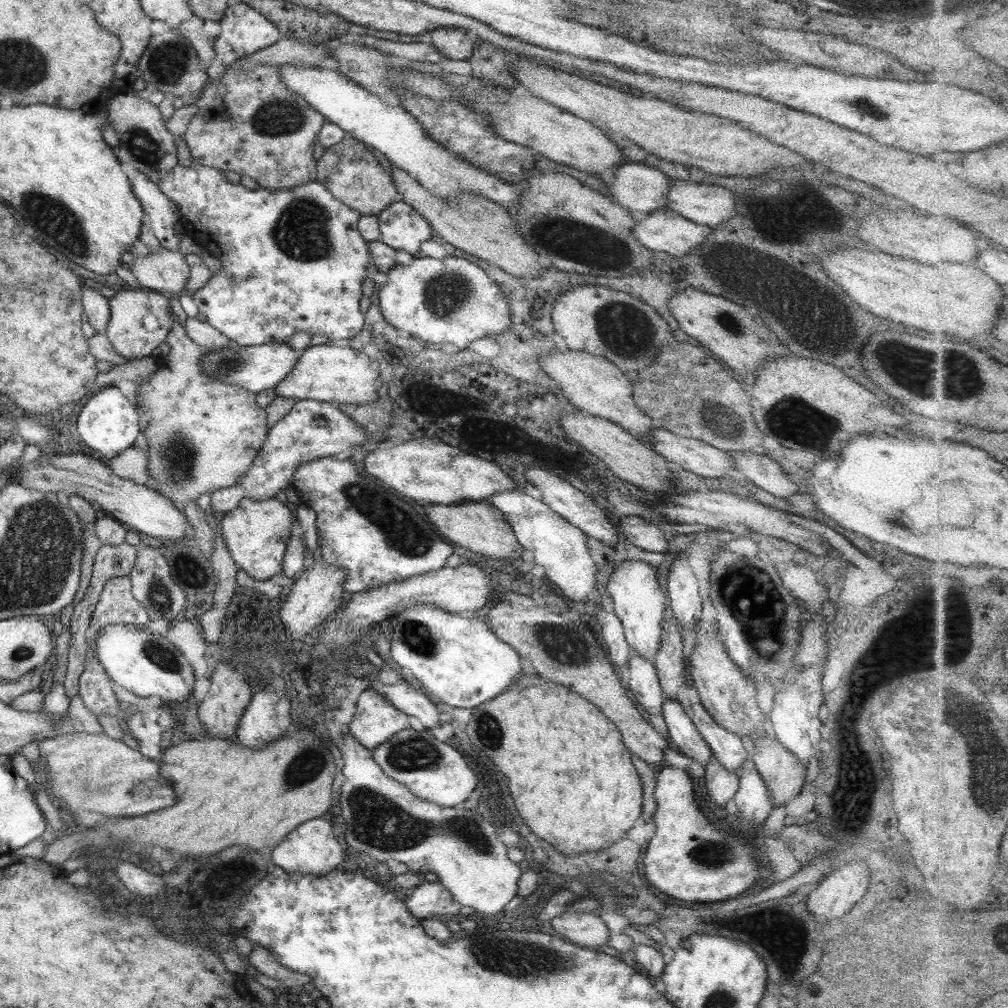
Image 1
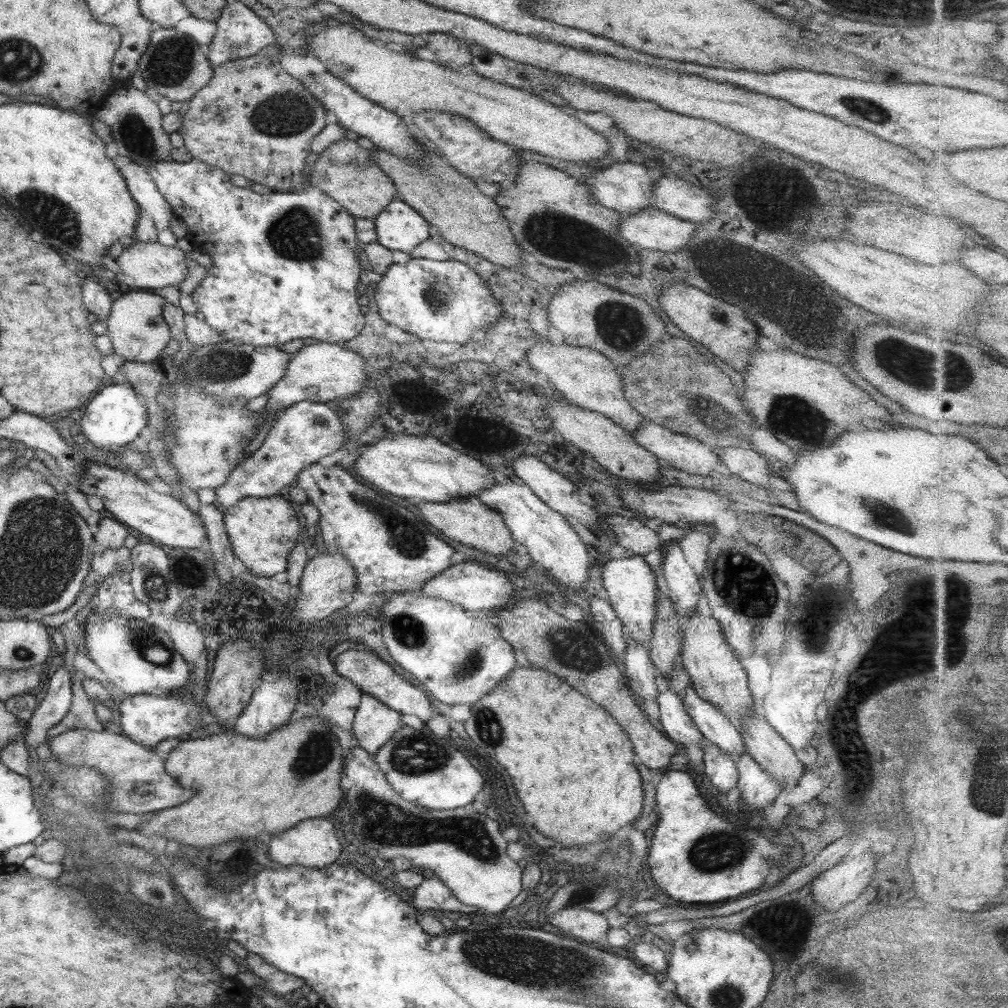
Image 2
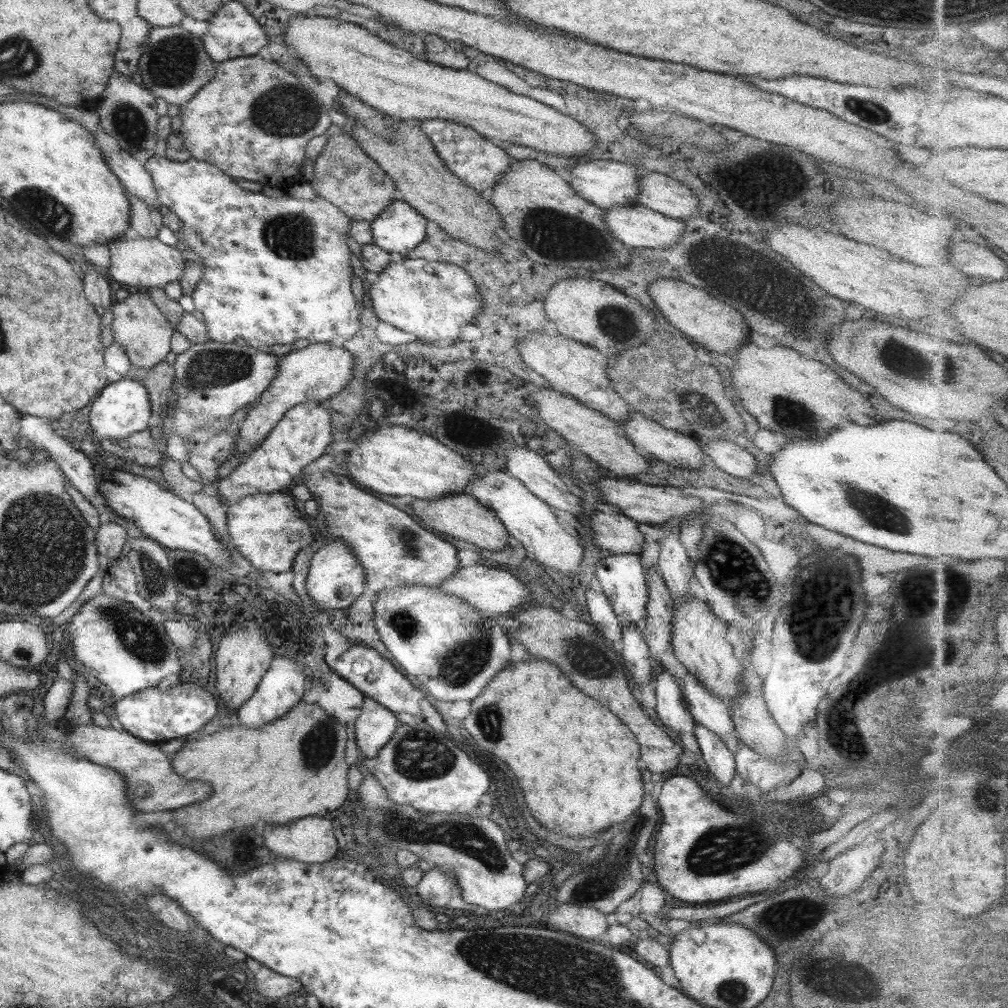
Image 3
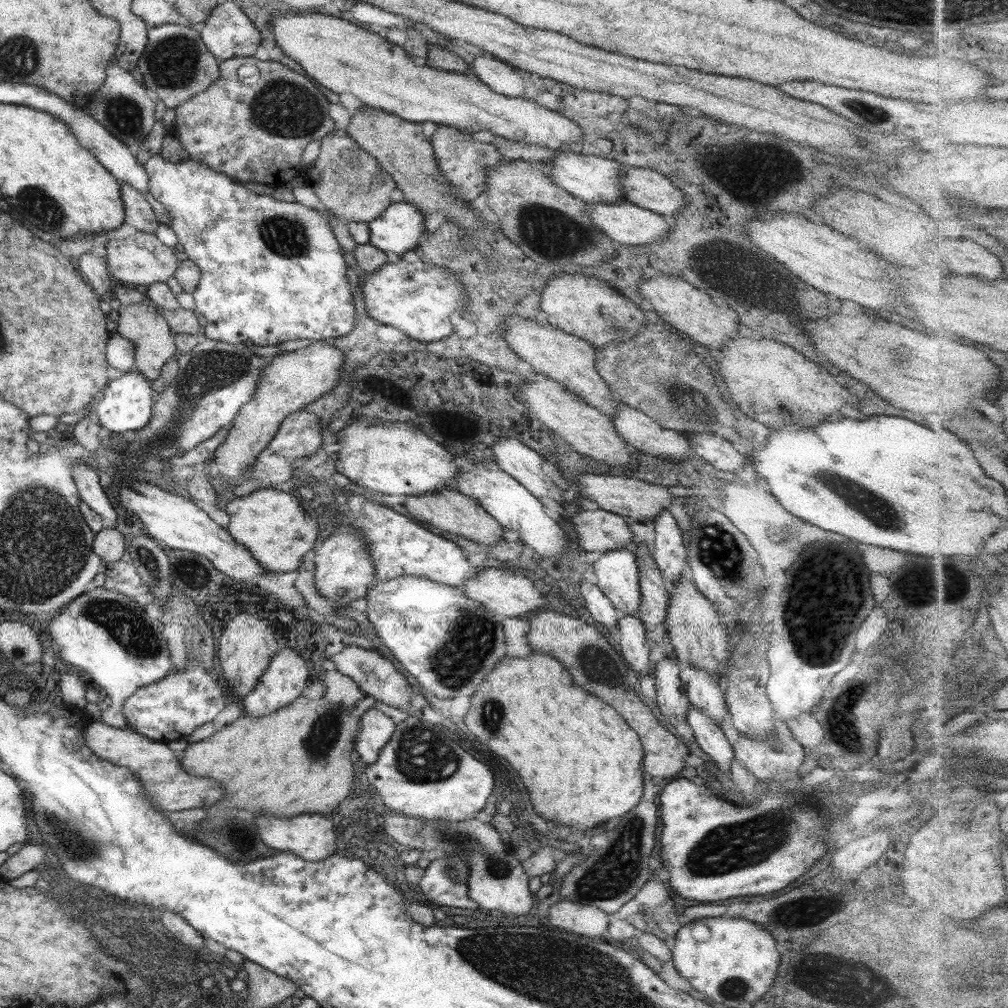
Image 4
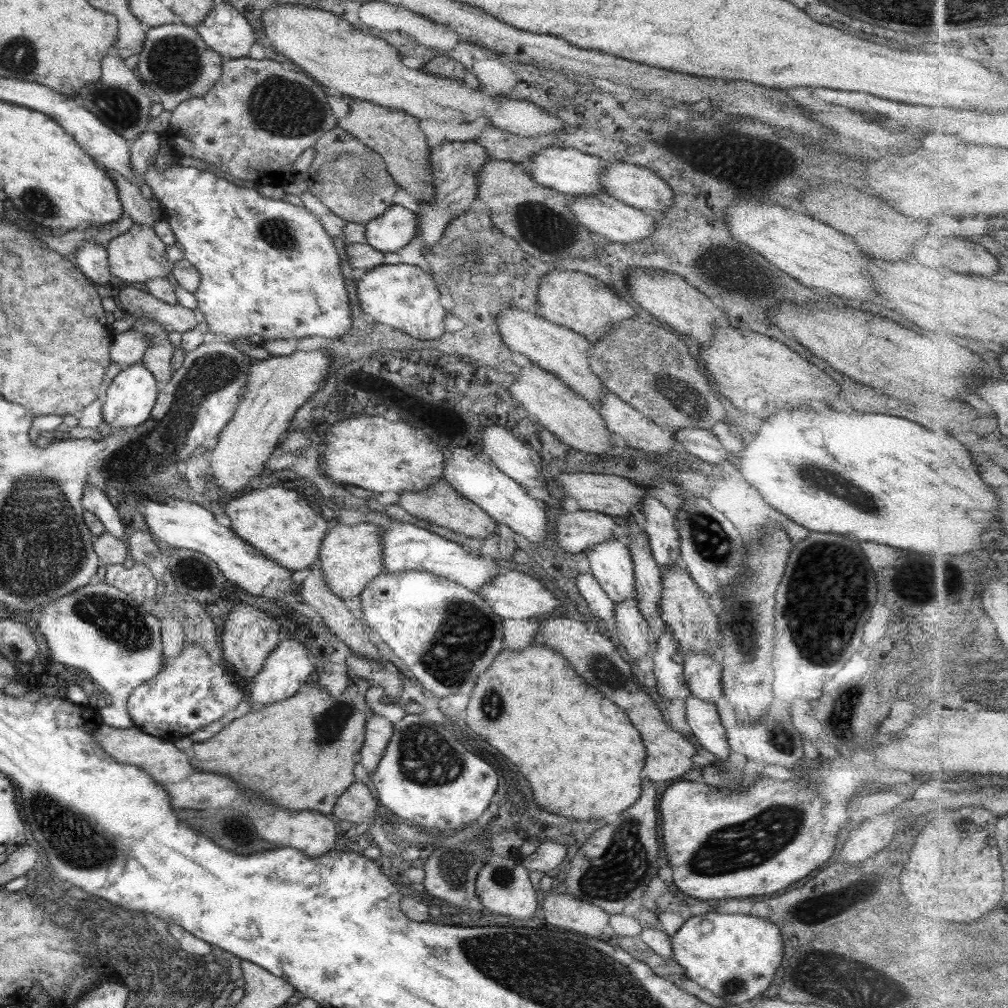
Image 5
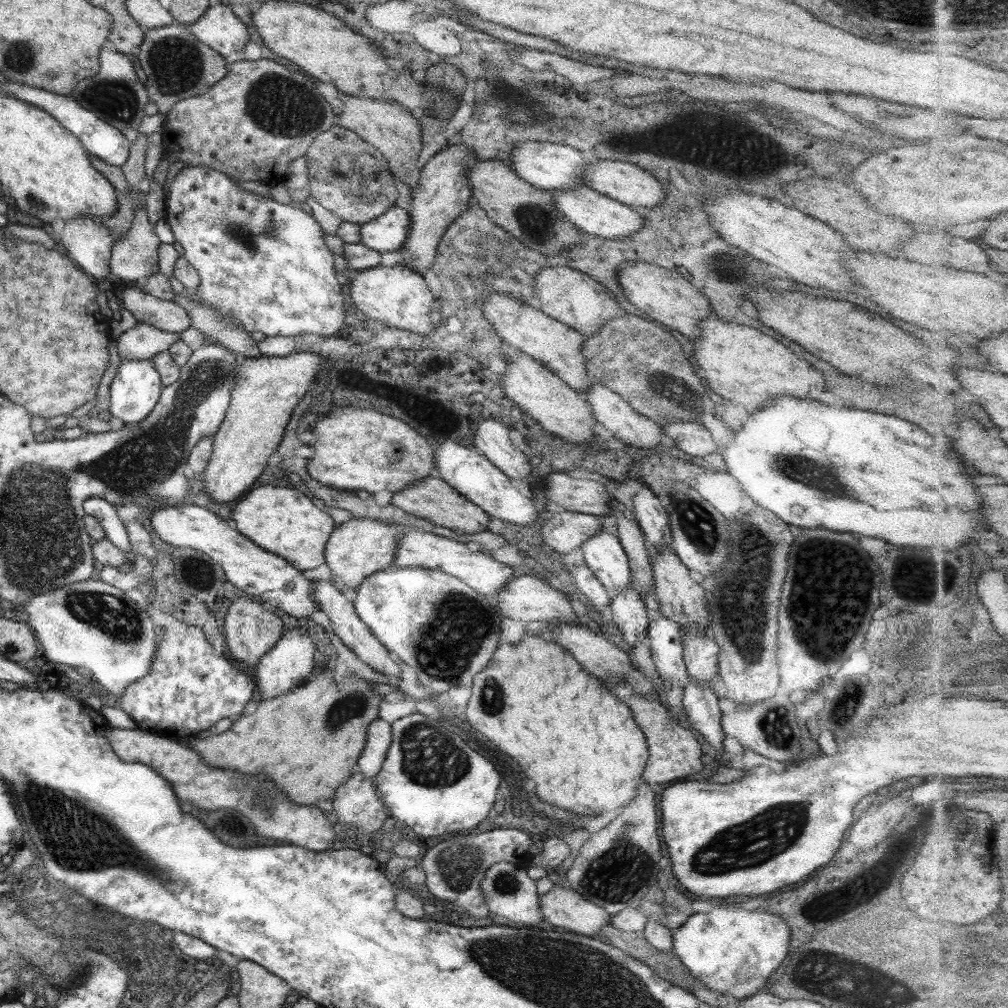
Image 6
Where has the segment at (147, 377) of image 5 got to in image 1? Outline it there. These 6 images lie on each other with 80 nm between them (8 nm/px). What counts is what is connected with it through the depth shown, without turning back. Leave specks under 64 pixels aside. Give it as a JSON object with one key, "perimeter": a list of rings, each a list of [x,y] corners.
{"perimeter":[[[103,387],[93,392],[93,396],[82,406],[76,418],[76,431],[80,440],[90,450],[97,452],[102,461],[107,463],[114,456],[132,446],[139,434],[137,425],[136,405],[131,401],[129,394],[117,387]]]}

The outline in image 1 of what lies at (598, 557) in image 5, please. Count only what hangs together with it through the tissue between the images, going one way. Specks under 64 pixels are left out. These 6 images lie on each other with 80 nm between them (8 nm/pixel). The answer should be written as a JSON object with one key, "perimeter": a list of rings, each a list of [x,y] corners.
{"perimeter":[[[613,560],[614,578],[608,581],[606,591],[608,592],[613,602],[614,615],[622,624],[622,631],[626,643],[632,649],[632,652],[638,654],[645,660],[652,660],[656,655],[660,645],[662,633],[662,620],[668,616],[667,597],[664,589],[659,587],[654,569],[650,569],[643,561],[635,560]]]}

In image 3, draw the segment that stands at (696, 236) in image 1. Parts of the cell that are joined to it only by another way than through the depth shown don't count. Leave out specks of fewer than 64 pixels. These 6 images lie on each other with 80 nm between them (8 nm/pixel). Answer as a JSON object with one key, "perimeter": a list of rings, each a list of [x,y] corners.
{"perimeter":[[[639,204],[605,208],[604,221],[609,234],[621,244],[631,246],[631,248],[661,249],[662,247],[671,247],[679,241],[684,230],[683,221],[663,216]]]}

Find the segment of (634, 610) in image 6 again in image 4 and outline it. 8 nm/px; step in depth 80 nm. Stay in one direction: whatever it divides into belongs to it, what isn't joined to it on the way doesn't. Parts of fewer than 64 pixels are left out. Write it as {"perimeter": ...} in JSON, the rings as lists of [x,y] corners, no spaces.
{"perimeter":[[[628,614],[619,615],[616,627],[618,632],[616,639],[621,650],[620,655],[629,669],[644,676],[646,668],[649,666],[647,659],[649,647],[641,621],[638,617],[633,618]]]}

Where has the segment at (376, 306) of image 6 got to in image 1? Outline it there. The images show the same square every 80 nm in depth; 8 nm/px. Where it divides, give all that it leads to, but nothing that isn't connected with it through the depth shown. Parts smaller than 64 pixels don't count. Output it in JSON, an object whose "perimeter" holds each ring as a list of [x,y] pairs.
{"perimeter":[[[447,255],[441,260],[428,257],[415,257],[411,264],[402,266],[398,263],[389,273],[387,282],[381,285],[379,310],[383,318],[400,331],[405,331],[413,338],[419,338],[429,344],[452,344],[464,350],[473,340],[488,338],[505,332],[511,326],[511,311],[494,280],[486,276],[477,265],[456,256]]]}

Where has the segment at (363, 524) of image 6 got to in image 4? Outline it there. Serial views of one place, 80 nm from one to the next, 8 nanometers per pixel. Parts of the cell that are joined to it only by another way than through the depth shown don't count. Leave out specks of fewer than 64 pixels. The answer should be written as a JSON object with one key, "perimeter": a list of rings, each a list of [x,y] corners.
{"perimeter":[[[347,526],[332,531],[332,534],[318,542],[314,552],[313,584],[316,593],[336,606],[347,606],[357,598],[365,597],[366,590],[374,580],[374,570],[370,563],[364,540]]]}

